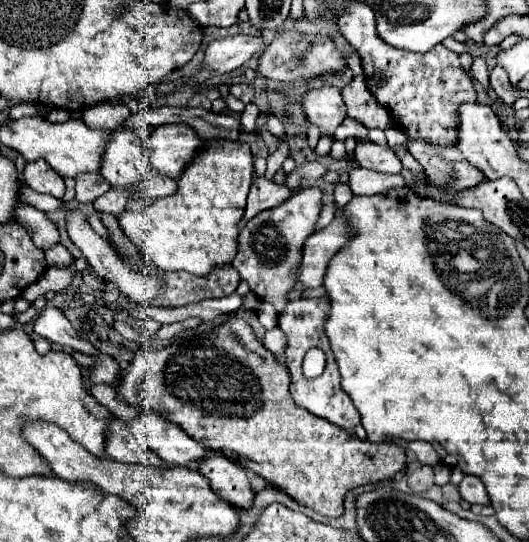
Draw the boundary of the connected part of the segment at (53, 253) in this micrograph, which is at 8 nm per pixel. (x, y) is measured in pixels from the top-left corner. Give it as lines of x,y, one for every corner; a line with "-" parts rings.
53,245
45,249
45,263
47,267
57,267
57,269
67,269
73,265
73,255
63,247
63,245

